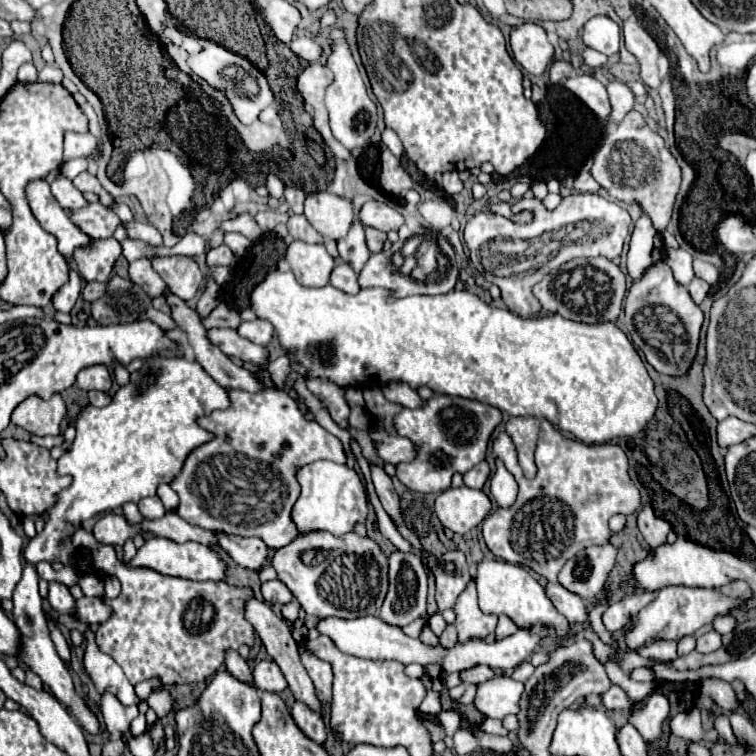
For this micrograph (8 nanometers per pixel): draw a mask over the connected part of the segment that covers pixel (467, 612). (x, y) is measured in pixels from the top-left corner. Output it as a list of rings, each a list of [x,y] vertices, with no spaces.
[[[469,583],[467,589],[459,595],[455,605],[455,615],[457,615],[455,627],[459,633],[459,641],[465,641],[469,637],[485,639],[489,633],[495,631],[497,625],[497,617],[489,617],[479,609],[475,583]]]

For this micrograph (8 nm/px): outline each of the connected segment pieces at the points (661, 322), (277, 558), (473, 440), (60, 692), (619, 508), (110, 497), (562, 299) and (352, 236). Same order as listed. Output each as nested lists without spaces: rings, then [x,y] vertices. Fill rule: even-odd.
[[[665,261],[655,263],[643,279],[635,281],[625,299],[625,327],[631,343],[643,353],[645,361],[653,365],[655,371],[671,377],[683,377],[689,373],[697,343],[699,331],[703,325],[703,313],[689,297],[689,291],[675,283],[671,269]]]
[[[307,533],[307,535],[297,535],[287,547],[275,549],[271,557],[271,565],[277,571],[277,579],[283,581],[293,597],[301,603],[301,607],[313,615],[313,617],[341,617],[341,619],[355,619],[355,617],[365,617],[365,615],[379,615],[379,607],[387,593],[387,557],[379,549],[379,545],[369,539],[369,537],[359,537],[355,533],[347,533],[339,539],[331,533]],[[313,551],[327,551],[325,557],[321,557],[321,563],[313,559]],[[345,551],[369,551],[369,571],[367,569],[357,569],[349,571],[341,555]]]
[[[435,395],[421,409],[403,409],[395,417],[395,429],[401,437],[409,437],[415,445],[419,445],[419,451],[411,463],[397,465],[397,479],[419,493],[441,493],[449,489],[455,471],[465,473],[483,461],[489,437],[499,423],[501,411],[497,407],[451,395]],[[447,407],[449,429],[445,419]]]
[[[25,565],[23,577],[13,591],[13,613],[11,615],[13,615],[13,623],[19,627],[19,633],[21,633],[21,649],[17,653],[17,659],[23,667],[35,671],[59,701],[63,701],[65,705],[69,705],[73,709],[73,715],[77,717],[77,721],[83,729],[87,729],[89,733],[97,733],[99,731],[99,719],[89,709],[85,699],[79,699],[75,695],[71,673],[65,667],[65,663],[59,659],[59,655],[55,651],[55,645],[51,641],[47,619],[45,619],[45,613],[43,613],[43,607],[41,607],[41,595],[39,595],[39,589],[37,589],[37,581],[39,581],[39,575],[35,571],[35,565]]]
[[[547,419],[541,421],[535,447],[537,477],[525,481],[511,437],[501,431],[493,439],[495,455],[505,463],[519,483],[517,501],[507,509],[497,509],[483,521],[483,539],[489,551],[517,565],[527,565],[547,581],[557,583],[567,557],[589,545],[609,543],[609,517],[615,513],[635,513],[641,507],[637,487],[627,475],[627,455],[619,445],[587,445],[561,435]]]
[[[157,353],[149,355],[143,361],[143,367],[131,373],[129,383],[117,389],[109,405],[101,409],[87,405],[79,413],[77,425],[75,425],[77,427],[75,441],[71,449],[57,461],[57,473],[59,475],[69,473],[73,477],[73,483],[69,489],[59,493],[59,501],[49,509],[49,521],[45,523],[43,533],[33,537],[23,549],[25,561],[37,565],[39,561],[57,559],[65,565],[71,565],[75,547],[71,543],[59,547],[59,541],[63,537],[71,541],[73,531],[81,527],[85,519],[91,519],[97,513],[113,511],[127,501],[137,503],[143,497],[155,495],[159,483],[171,483],[173,477],[181,471],[187,455],[215,437],[211,431],[199,427],[197,423],[199,417],[207,417],[215,409],[227,409],[229,405],[231,405],[229,391],[225,387],[219,387],[219,383],[215,383],[215,379],[211,379],[203,371],[203,367],[199,367],[197,361],[187,361],[181,355],[175,355],[175,357],[161,357]]]
[[[605,257],[573,259],[559,267],[559,271],[545,275],[535,287],[535,297],[549,313],[559,313],[565,319],[579,323],[615,323],[621,313],[621,303],[627,293],[623,271]]]
[[[355,219],[355,223],[351,225],[347,237],[337,241],[337,247],[339,247],[339,257],[359,273],[363,263],[369,259],[369,249],[365,245],[365,235],[359,219]]]

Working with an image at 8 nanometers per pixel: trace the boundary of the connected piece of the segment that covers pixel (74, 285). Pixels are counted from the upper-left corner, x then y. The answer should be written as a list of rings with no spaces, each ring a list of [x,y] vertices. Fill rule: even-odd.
[[[71,267],[71,269],[69,269],[69,281],[67,281],[67,283],[55,293],[55,297],[53,297],[55,309],[57,309],[57,311],[63,311],[63,313],[69,313],[69,311],[73,309],[79,293],[81,293],[81,277],[79,277],[79,273]]]

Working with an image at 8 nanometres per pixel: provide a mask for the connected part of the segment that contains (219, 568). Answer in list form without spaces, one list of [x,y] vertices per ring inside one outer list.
[[[151,537],[147,539],[139,549],[137,549],[137,555],[125,563],[127,567],[143,567],[143,569],[153,569],[157,573],[163,573],[163,575],[171,575],[171,577],[183,577],[183,579],[193,579],[193,581],[207,581],[207,579],[213,579],[213,581],[219,581],[223,579],[223,573],[225,573],[225,563],[221,561],[221,557],[211,551],[207,545],[201,545],[201,543],[193,543],[193,541],[187,541],[187,543],[175,543],[171,539],[165,539],[165,537]]]

